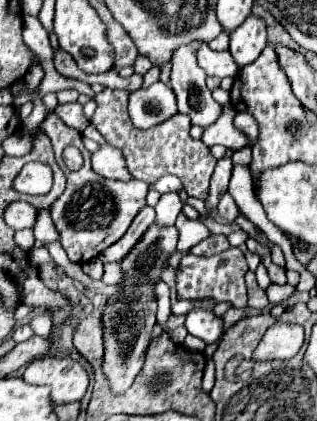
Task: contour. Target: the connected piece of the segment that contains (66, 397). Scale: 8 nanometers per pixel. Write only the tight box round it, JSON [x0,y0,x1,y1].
[24,356,88,404]

